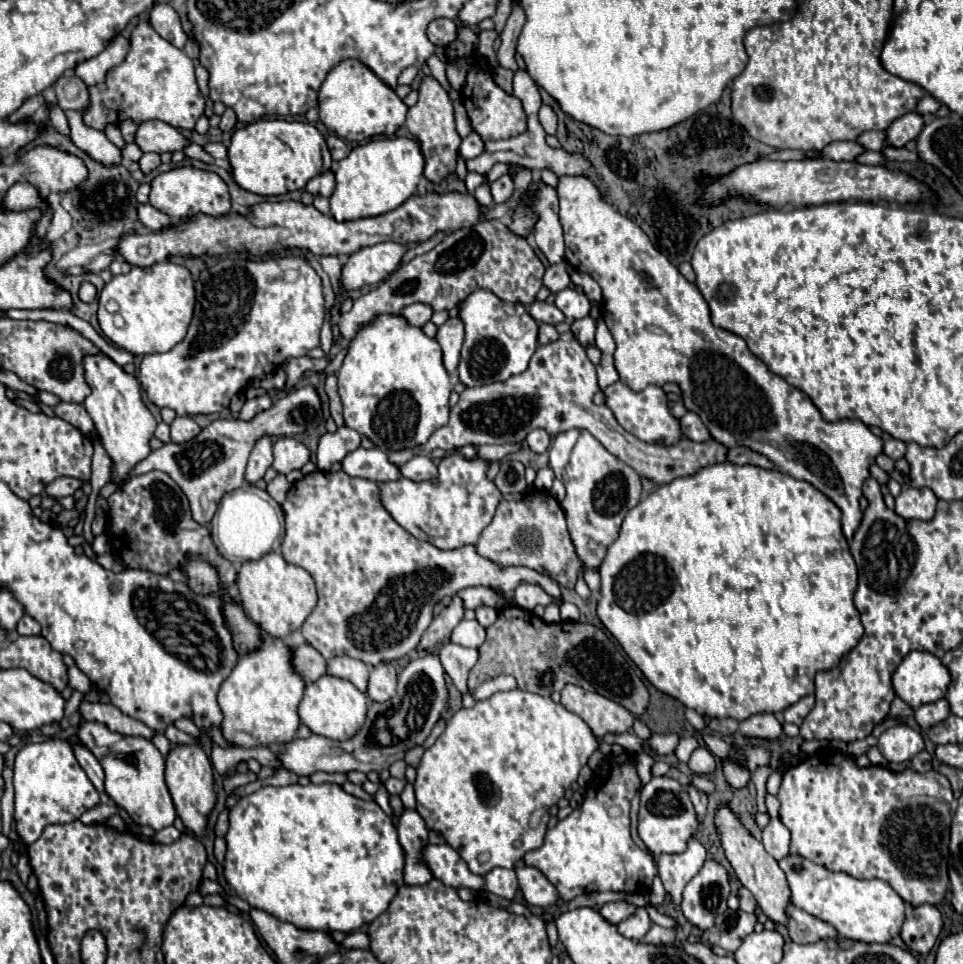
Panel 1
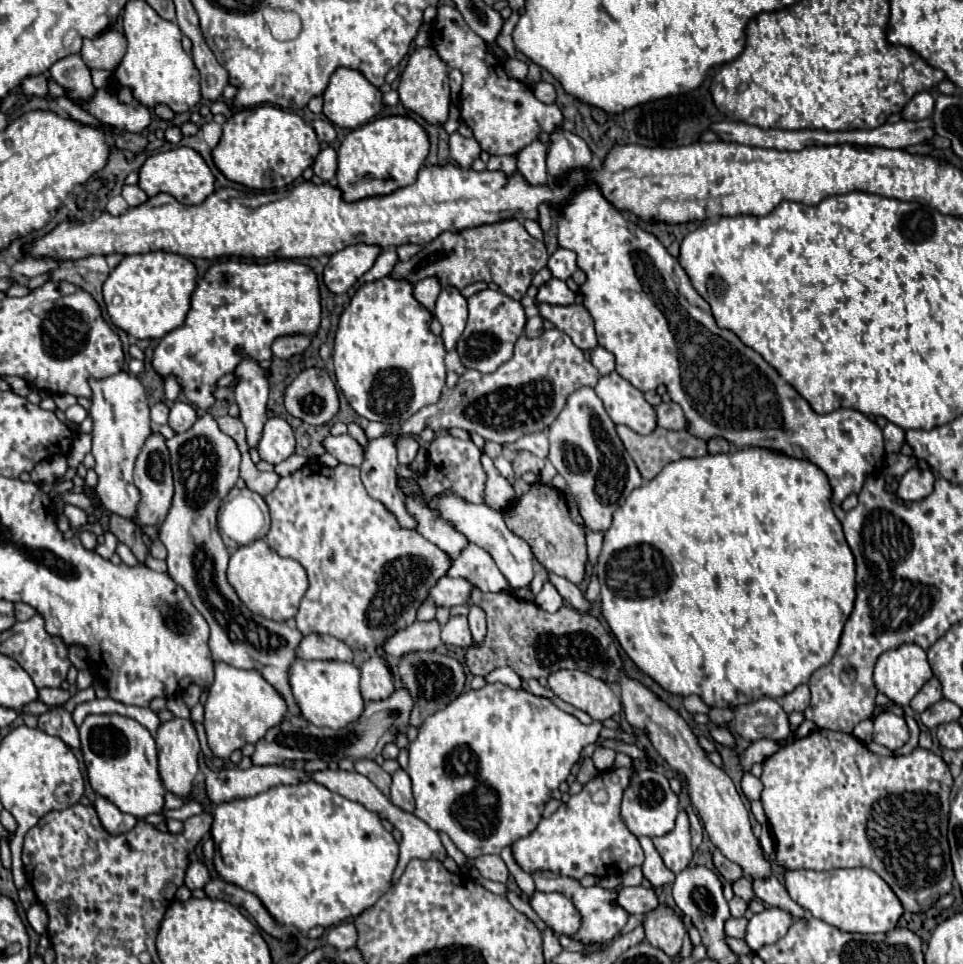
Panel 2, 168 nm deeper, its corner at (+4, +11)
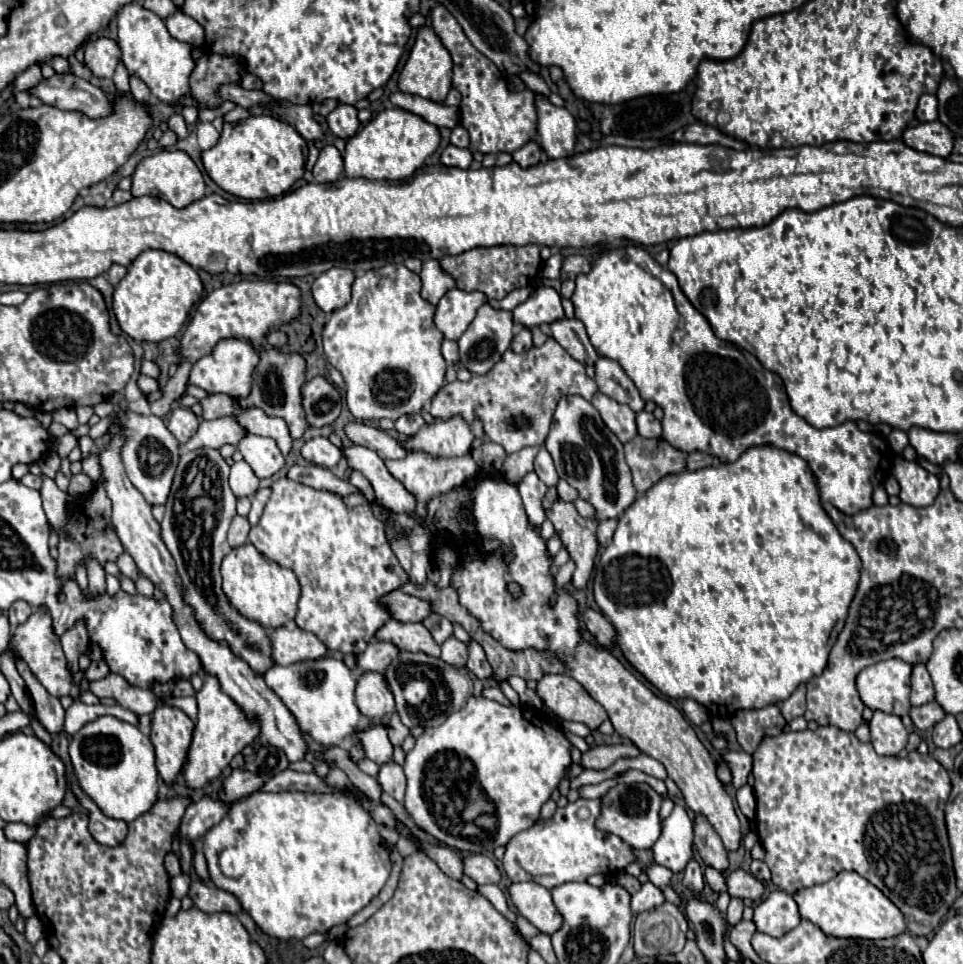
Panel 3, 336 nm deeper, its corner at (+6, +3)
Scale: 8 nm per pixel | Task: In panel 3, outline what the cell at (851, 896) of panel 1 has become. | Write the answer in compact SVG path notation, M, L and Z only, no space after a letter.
M840 871L836 879L828 883L800 889L794 893L800 907L802 919L818 925L826 935L832 937L854 937L854 939L886 939L906 931L902 911L870 881L854 871Z

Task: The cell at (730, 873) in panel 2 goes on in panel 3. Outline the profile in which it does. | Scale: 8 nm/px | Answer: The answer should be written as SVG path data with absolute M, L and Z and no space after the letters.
M694 815L694 847L698 849L706 865L712 865L718 871L724 871L728 867L726 849L704 815Z

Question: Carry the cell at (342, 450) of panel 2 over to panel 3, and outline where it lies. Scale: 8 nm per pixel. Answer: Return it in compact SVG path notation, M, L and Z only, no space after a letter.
M316 437L316 439L306 441L300 453L308 463L320 465L326 469L338 465L338 461L342 457L342 451L338 447L334 447L326 437Z

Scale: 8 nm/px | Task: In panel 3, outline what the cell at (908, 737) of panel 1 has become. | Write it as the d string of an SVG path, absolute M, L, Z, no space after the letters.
M874 711L868 725L872 731L872 745L878 755L898 755L906 747L908 731L898 715Z

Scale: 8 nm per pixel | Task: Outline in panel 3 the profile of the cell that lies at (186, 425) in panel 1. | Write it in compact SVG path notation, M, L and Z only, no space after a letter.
M176 407L172 409L170 413L170 421L168 421L168 429L170 433L180 441L180 443L186 443L198 429L198 417L186 409L186 407Z

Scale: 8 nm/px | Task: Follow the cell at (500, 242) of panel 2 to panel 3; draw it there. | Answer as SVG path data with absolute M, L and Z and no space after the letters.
M498 245L498 247L476 247L460 255L446 255L440 259L444 271L448 271L458 289L482 291L488 299L504 299L510 291L526 287L532 277L540 271L540 247L538 245Z

